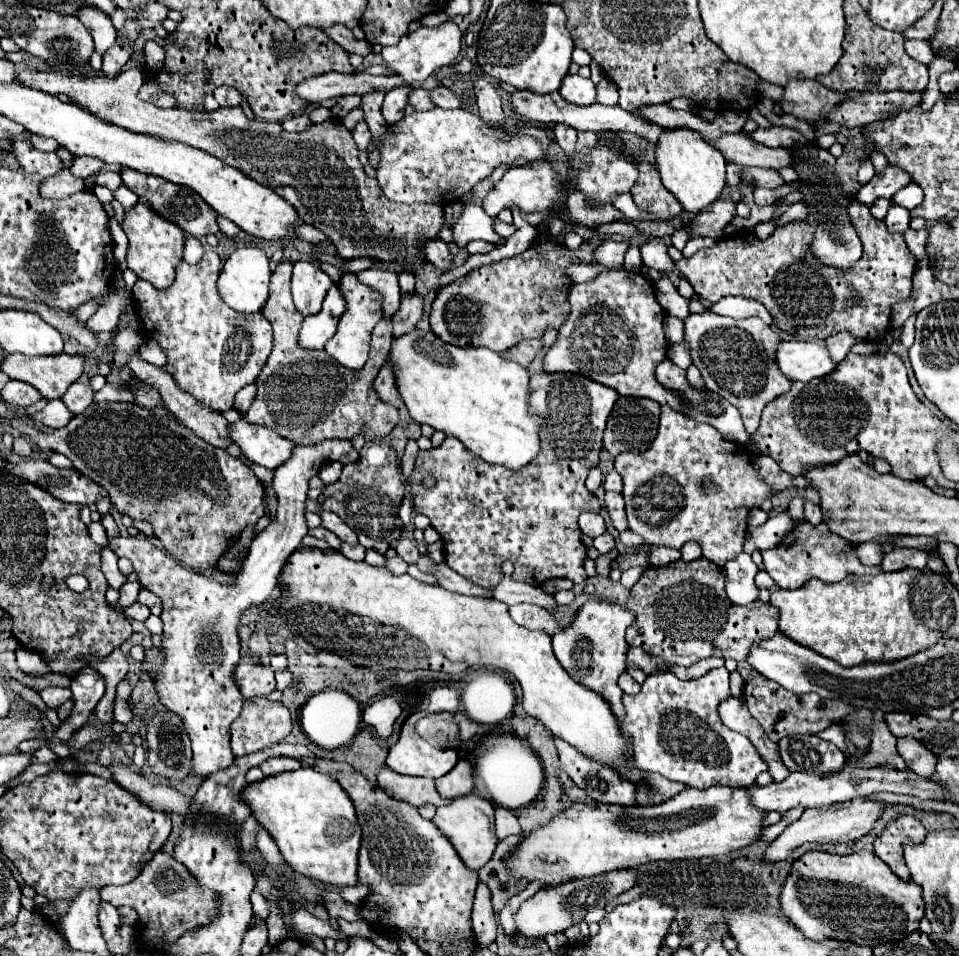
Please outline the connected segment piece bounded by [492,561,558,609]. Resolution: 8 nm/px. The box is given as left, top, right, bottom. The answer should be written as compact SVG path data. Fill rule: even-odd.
M505 561L502 564L504 578L498 587L492 589L494 599L504 601L506 605L516 605L516 603L534 603L542 609L556 609L558 603L554 601L552 595L544 593L542 587L528 585L528 583L518 583L512 581L511 575L514 571L514 565L511 561Z

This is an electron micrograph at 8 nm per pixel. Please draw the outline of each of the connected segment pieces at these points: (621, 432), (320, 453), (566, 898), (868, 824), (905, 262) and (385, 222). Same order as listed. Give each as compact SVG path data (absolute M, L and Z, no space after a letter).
M620 397L608 417L604 449L616 457L632 451L642 453L652 445L658 431L660 405L652 399Z
M328 439L314 447L294 447L292 457L274 471L274 491L278 493L278 511L274 521L260 531L250 545L250 553L244 559L242 571L234 577L232 585L216 583L192 569L186 569L166 551L156 547L146 537L116 537L110 547L118 557L126 557L134 565L134 573L144 589L156 593L162 599L162 651L164 661L154 671L154 685L160 703L176 713L190 739L194 751L194 769L198 777L208 777L212 771L232 765L234 755L230 751L230 725L240 715L244 697L232 679L232 667L240 661L240 615L250 607L264 603L276 589L276 579L302 537L308 533L304 519L308 481L318 475L326 461L340 461L342 465L354 463L358 451L350 441Z
M612 871L608 875L596 875L596 879L572 879L572 883L560 883L560 887L542 887L534 897L524 901L516 913L516 931L526 937L544 937L548 933L566 931L570 925L580 923L584 915L598 907L604 909L608 901L636 885L638 871Z
M860 797L860 799L850 799L850 801L844 801L844 803L832 803L832 807L808 807L802 817L794 823L790 823L780 837L776 837L768 849L766 849L766 855L764 855L764 861L768 863L776 863L776 861L784 861L788 859L788 855L800 847L802 843L806 841L816 841L816 843L850 843L850 841L856 841L864 835L868 835L876 821L882 817L882 813L892 807L892 803L886 803L886 801L878 801L876 797Z
M852 201L852 203L848 205L848 213L850 213L850 221L852 221L852 225L854 225L854 229L856 229L856 233L858 233L862 245L864 245L864 255L862 255L862 259L858 259L848 271L840 271L840 269L836 269L836 267L822 265L822 263L816 259L816 255L812 255L812 249L810 249L810 245L812 245L812 227L808 227L808 223L804 223L804 221L792 221L788 227L778 227L766 241L760 241L758 237L754 237L754 235L752 235L750 231L746 231L746 229L736 231L734 235L728 235L728 237L718 239L718 241L714 243L714 247L704 247L704 249L696 251L690 259L680 259L680 263L676 263L676 267L680 265L680 273L690 281L690 285L692 285L694 291L696 291L696 295L700 295L702 299L708 299L710 303L716 303L716 301L720 301L722 297L740 295L740 297L746 297L746 299L760 301L760 303L770 311L770 315L772 315L774 323L778 325L778 329L782 329L782 331L786 331L786 333L790 333L790 335L796 335L796 337L800 337L800 339L826 339L826 337L836 335L836 333L840 333L840 331L848 331L848 333L854 335L856 339L876 339L876 335L884 335L886 331L890 331L890 325L892 325L892 323L890 323L892 307L894 307L896 303L908 299L908 295L910 295L910 291L912 291L912 275L914 275L914 271L916 271L916 259L914 259L914 255L908 251L908 247L906 247L906 243L904 243L904 237L902 237L902 235L892 235L892 233L888 231L888 227L886 227L884 221L878 221L878 219L874 219L874 217L868 213L868 207L864 207L862 203Z
M22 69L18 71L16 81L50 95L64 93L72 101L88 107L100 119L114 125L162 139L174 139L230 163L294 205L300 219L324 231L344 259L378 257L394 271L418 269L424 263L422 243L426 239L434 239L440 231L440 205L402 205L392 203L382 195L378 181L364 173L352 133L340 121L328 119L322 125L310 125L304 133L288 133L280 123L246 119L240 107L226 107L204 115L196 115L196 111L186 109L158 109L152 103L138 99L138 89L146 81L142 69L128 69L118 79L84 79L64 73Z

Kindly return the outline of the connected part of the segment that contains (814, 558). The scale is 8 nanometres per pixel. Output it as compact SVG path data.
M798 523L784 541L768 551L762 551L764 567L768 575L776 581L780 589L798 589L810 579L820 579L824 583L838 583L846 575L876 575L880 573L880 567L864 567L854 551L854 545L832 533L826 523L810 525L810 523Z

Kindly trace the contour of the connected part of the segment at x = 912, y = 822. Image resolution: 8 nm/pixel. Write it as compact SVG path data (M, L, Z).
M902 815L894 823L888 823L884 833L876 837L874 853L894 871L894 875L898 875L904 881L910 881L910 873L902 857L902 845L906 841L922 843L924 837L926 837L924 825L910 815Z

